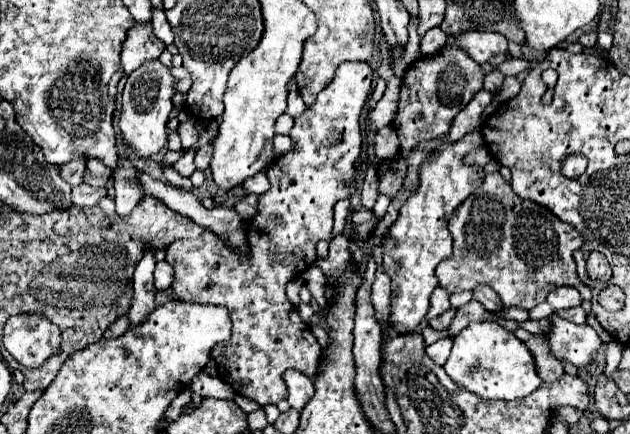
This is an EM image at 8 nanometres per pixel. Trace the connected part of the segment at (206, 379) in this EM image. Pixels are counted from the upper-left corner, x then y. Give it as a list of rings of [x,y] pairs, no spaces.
[[[206,372],[194,376],[190,390],[200,396],[216,396],[216,398],[234,398],[234,390],[222,382],[220,378],[210,378]]]

